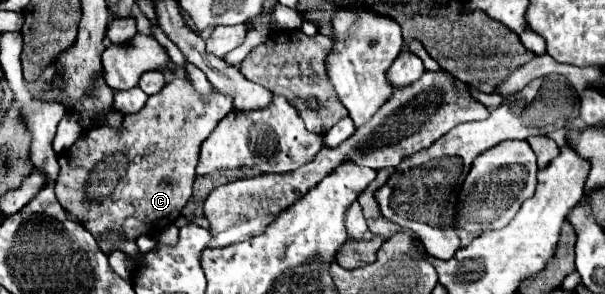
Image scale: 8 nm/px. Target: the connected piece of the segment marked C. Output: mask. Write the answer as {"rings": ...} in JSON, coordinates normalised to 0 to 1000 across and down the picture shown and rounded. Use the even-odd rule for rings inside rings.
{"rings":[[[291,265],[268,313],[248,327],[231,381],[208,395],[205,435],[215,435],[215,469],[205,456],[198,463],[179,429],[165,429],[139,449],[116,510],[99,524],[99,599],[93,612],[96,687],[112,728],[132,748],[162,823],[169,816],[169,796],[179,789],[192,789],[208,816],[225,816],[235,796],[261,803],[271,769],[294,748],[301,707],[314,680],[331,490],[377,381],[383,381],[383,333],[374,333],[360,313],[350,313],[344,333],[331,333],[311,272]],[[238,517],[248,517],[248,531],[235,537]]]}

